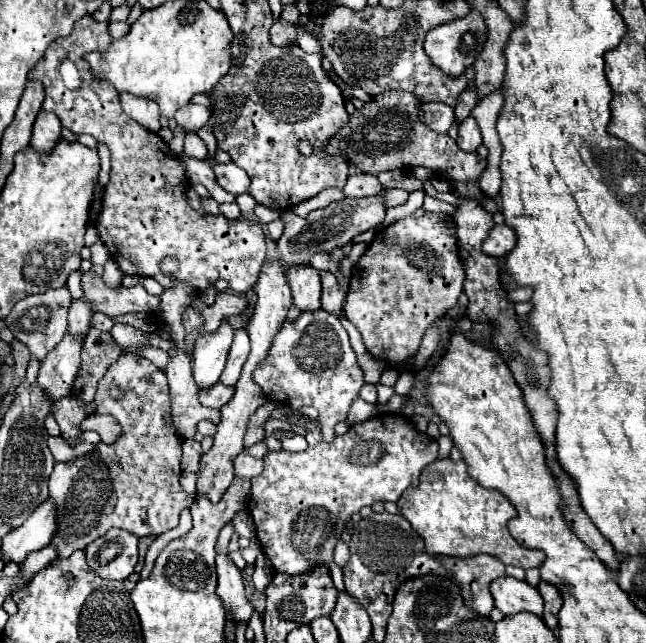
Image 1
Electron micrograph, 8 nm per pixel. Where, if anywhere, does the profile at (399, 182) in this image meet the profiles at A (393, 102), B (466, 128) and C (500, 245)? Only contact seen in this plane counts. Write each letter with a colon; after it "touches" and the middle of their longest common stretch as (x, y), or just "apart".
A: touches (394, 169)
B: apart
C: apart

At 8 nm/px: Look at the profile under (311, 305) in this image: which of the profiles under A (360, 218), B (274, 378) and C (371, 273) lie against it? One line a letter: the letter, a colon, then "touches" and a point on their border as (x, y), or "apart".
A: touches (297, 265)
B: touches (311, 312)
C: apart

